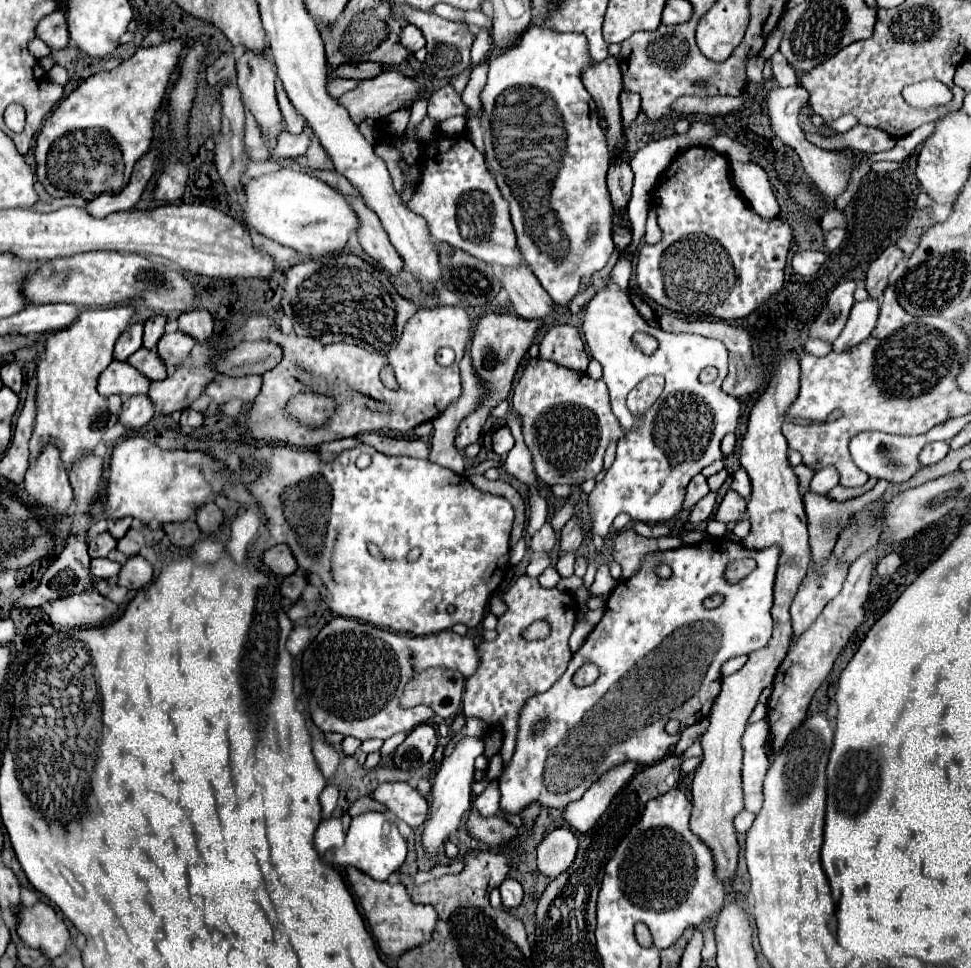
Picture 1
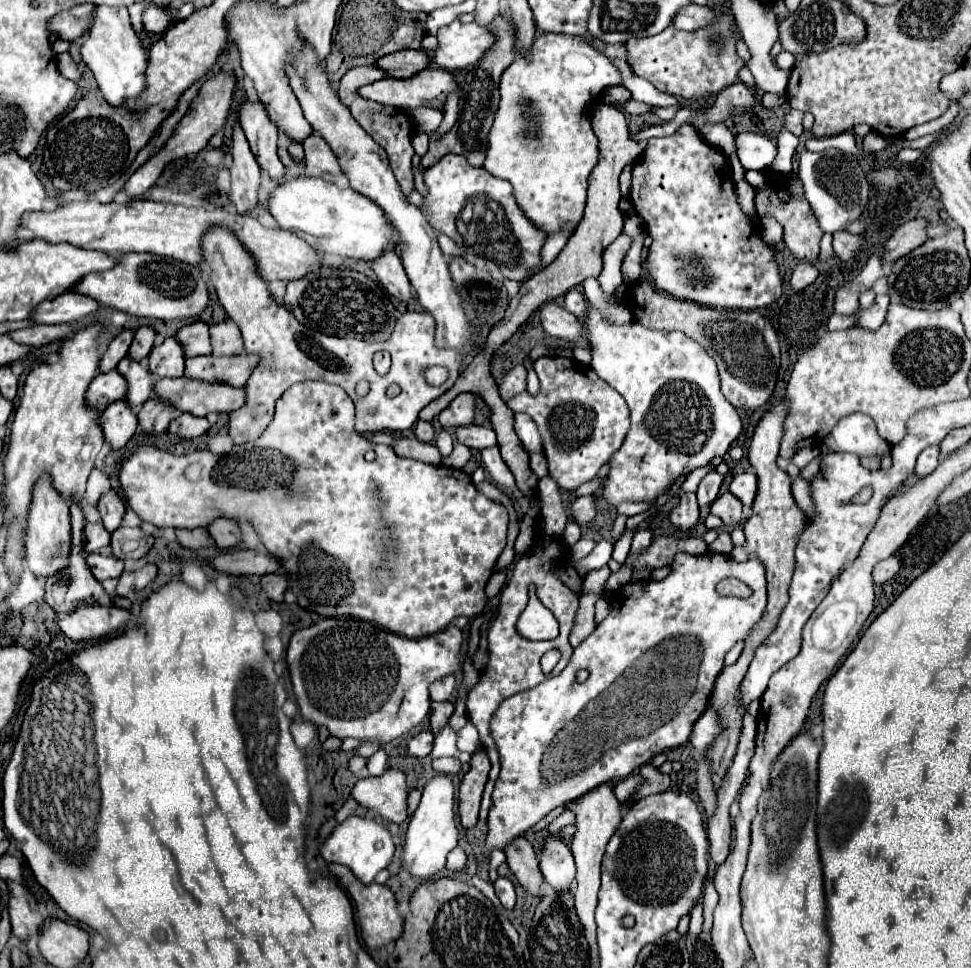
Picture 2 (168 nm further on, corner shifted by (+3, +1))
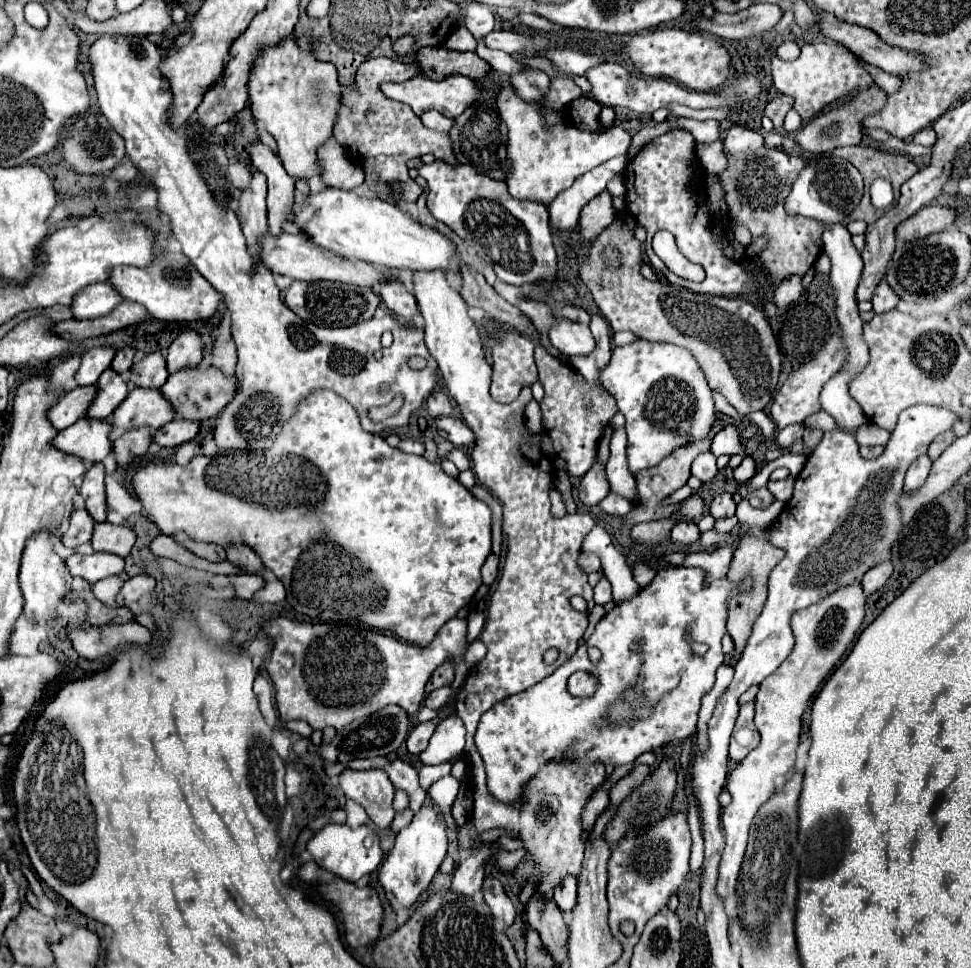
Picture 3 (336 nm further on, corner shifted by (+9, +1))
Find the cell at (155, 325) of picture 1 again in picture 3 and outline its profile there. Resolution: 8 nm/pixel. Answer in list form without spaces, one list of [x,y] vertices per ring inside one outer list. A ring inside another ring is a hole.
[[[124,347],[124,349],[120,349],[116,355],[114,355],[114,361],[112,361],[112,369],[116,371],[116,373],[128,373],[130,371],[130,367],[132,367],[132,357],[134,357],[134,349],[130,349],[130,347]]]

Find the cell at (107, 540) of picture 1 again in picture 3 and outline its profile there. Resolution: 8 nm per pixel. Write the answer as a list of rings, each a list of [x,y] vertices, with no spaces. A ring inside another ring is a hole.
[[[74,509],[70,515],[70,525],[62,533],[62,543],[66,547],[76,547],[80,543],[88,543],[92,539],[94,519],[88,515],[86,509]]]

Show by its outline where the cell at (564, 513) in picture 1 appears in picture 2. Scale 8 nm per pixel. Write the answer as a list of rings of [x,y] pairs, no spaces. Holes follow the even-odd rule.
[[[604,465],[604,467],[598,471],[598,475],[596,475],[592,481],[588,481],[588,483],[580,485],[580,487],[574,491],[574,497],[580,497],[580,495],[592,495],[592,493],[596,493],[596,491],[600,489],[600,485],[604,483],[606,471],[608,471],[608,465]]]

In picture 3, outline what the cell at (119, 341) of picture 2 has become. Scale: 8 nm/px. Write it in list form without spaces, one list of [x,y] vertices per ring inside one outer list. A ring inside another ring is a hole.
[[[94,347],[90,351],[86,351],[80,359],[80,369],[76,371],[76,383],[86,387],[86,385],[94,385],[98,381],[98,377],[104,373],[104,369],[110,367],[112,359],[114,359],[116,349],[112,347]]]

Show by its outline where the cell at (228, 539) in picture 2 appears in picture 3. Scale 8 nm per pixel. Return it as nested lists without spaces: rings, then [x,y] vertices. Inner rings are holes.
[[[232,545],[232,547],[226,547],[226,553],[228,553],[228,561],[232,561],[234,565],[240,565],[242,571],[246,571],[246,573],[260,573],[262,561],[250,547],[246,547],[246,545]]]

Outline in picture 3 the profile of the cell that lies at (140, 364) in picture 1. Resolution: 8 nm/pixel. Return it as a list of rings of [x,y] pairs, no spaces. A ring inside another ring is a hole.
[[[106,369],[98,379],[96,401],[92,401],[92,409],[88,409],[86,417],[104,417],[108,419],[112,411],[124,401],[128,395],[128,383],[114,373],[114,369]]]

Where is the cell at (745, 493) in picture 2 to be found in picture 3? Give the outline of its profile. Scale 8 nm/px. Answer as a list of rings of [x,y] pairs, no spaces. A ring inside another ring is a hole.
[[[740,485],[738,493],[740,495],[748,495],[750,497],[750,505],[756,507],[756,509],[766,509],[766,507],[770,507],[774,503],[774,495],[766,487],[762,487],[762,489],[748,489],[748,485]]]

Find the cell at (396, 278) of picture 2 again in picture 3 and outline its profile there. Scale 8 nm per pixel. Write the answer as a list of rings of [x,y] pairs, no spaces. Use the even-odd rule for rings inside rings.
[[[392,281],[392,283],[384,283],[380,287],[380,297],[386,303],[386,307],[400,317],[406,323],[414,323],[414,317],[418,313],[418,305],[414,295],[400,283],[400,281]]]

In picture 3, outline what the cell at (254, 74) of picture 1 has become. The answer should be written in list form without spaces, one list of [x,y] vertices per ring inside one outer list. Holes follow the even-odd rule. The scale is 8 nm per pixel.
[[[262,143],[252,145],[252,165],[266,175],[268,181],[268,227],[270,235],[284,233],[284,225],[294,217],[294,179],[286,173],[284,165]]]

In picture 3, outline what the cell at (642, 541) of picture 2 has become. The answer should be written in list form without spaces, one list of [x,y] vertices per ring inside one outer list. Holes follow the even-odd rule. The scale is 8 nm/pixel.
[[[636,563],[634,565],[634,579],[638,581],[640,587],[646,587],[654,579],[654,575],[656,575],[656,571],[650,569],[650,567],[646,567],[644,563]]]

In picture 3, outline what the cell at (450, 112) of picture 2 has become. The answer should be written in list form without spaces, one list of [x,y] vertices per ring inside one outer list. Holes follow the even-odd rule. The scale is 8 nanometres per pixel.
[[[388,57],[366,59],[358,67],[356,87],[354,89],[344,87],[344,105],[338,113],[338,123],[334,127],[336,141],[342,147],[346,145],[346,151],[360,161],[366,173],[366,181],[364,181],[366,187],[370,191],[376,191],[382,183],[400,181],[404,189],[402,191],[404,201],[416,201],[422,195],[422,187],[408,175],[408,163],[412,159],[418,159],[426,153],[434,153],[436,159],[448,165],[458,165],[452,151],[452,141],[448,135],[426,129],[422,121],[412,113],[412,109],[380,93],[382,83],[388,83],[388,81],[402,83],[418,75],[420,75],[420,67],[416,63],[402,63]]]

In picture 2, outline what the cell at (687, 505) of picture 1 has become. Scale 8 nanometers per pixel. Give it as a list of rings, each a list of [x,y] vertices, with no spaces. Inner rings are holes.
[[[684,493],[680,497],[680,503],[670,511],[670,521],[678,525],[680,529],[688,529],[698,521],[698,503],[696,493]]]

